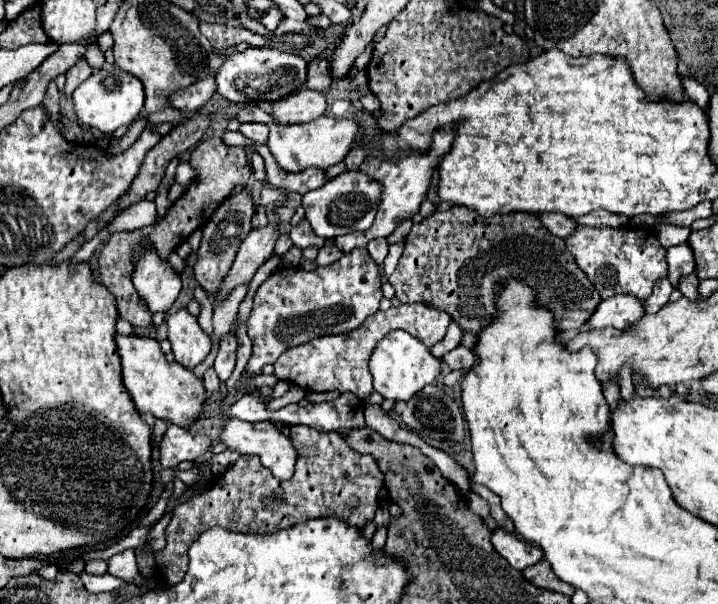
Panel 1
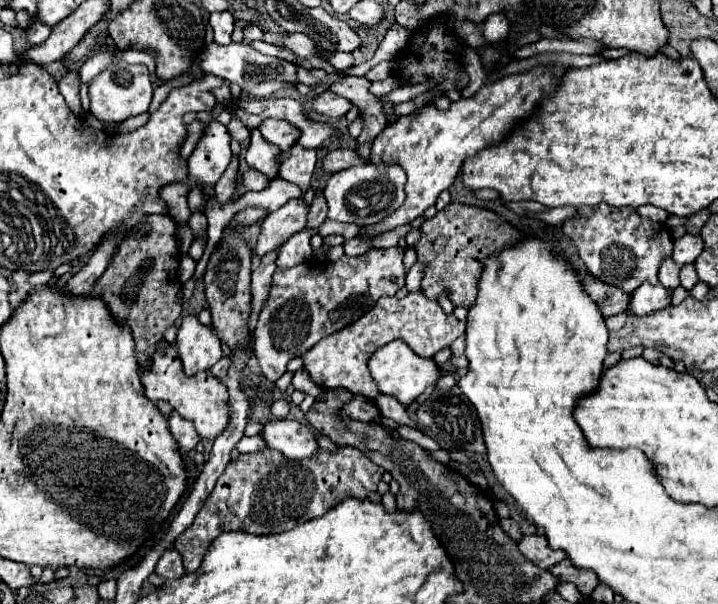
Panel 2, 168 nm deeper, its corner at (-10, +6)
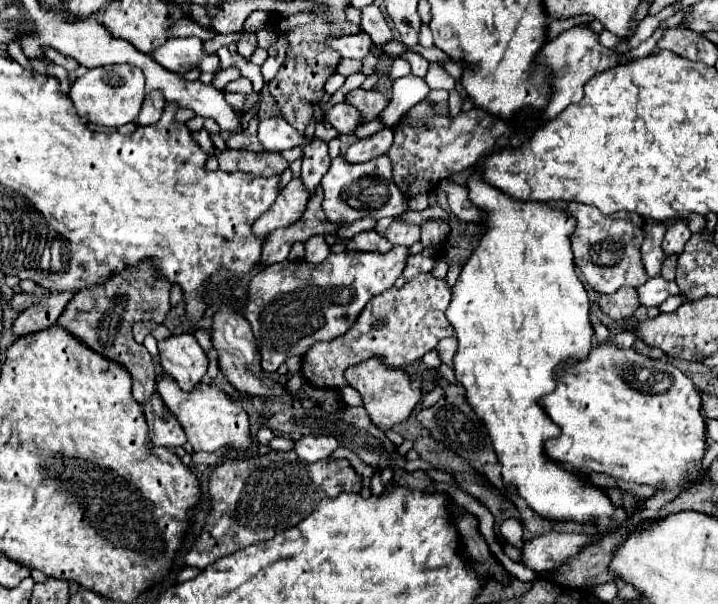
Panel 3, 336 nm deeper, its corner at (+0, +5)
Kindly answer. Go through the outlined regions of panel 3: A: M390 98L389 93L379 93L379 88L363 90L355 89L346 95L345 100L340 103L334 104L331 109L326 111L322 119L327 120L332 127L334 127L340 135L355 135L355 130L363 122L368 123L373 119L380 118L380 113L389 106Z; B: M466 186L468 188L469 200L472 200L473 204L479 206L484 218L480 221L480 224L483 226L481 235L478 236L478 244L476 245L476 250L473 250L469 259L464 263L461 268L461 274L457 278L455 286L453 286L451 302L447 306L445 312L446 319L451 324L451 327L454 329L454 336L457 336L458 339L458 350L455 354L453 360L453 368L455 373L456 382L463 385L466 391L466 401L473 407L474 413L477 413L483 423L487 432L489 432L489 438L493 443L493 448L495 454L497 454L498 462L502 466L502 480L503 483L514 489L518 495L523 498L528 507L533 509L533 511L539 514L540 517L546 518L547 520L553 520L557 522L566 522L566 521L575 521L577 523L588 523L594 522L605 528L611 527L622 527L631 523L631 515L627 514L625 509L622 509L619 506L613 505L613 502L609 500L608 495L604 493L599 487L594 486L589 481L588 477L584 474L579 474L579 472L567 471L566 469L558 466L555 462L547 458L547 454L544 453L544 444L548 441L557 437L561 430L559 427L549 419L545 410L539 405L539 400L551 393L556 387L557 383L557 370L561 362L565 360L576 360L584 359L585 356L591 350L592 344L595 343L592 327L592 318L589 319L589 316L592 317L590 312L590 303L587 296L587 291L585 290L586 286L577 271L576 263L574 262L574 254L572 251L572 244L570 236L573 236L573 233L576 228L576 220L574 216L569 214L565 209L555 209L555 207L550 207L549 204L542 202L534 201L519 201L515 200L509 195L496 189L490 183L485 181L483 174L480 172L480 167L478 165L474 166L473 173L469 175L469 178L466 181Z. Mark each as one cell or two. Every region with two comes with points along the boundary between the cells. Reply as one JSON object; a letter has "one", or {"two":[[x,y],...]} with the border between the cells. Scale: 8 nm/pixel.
{"A":{"two":[[344,101],[346,100],[356,108],[360,113],[362,122]]},"B":"one"}

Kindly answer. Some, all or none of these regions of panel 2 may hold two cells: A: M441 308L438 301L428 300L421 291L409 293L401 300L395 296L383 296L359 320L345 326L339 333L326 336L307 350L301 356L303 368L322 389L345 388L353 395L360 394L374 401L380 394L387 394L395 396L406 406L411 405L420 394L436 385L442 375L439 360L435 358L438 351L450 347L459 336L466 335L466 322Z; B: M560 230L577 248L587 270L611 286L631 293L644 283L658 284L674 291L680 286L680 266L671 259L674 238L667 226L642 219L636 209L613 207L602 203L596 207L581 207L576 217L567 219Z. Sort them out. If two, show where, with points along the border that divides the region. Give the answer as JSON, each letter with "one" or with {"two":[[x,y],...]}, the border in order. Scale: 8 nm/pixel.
{"A":{"two":[[434,357],[420,355],[399,338],[381,345],[367,363],[370,375],[380,393]]},"B":{"two":[[670,257],[665,258],[658,267],[657,276],[659,282]]}}

